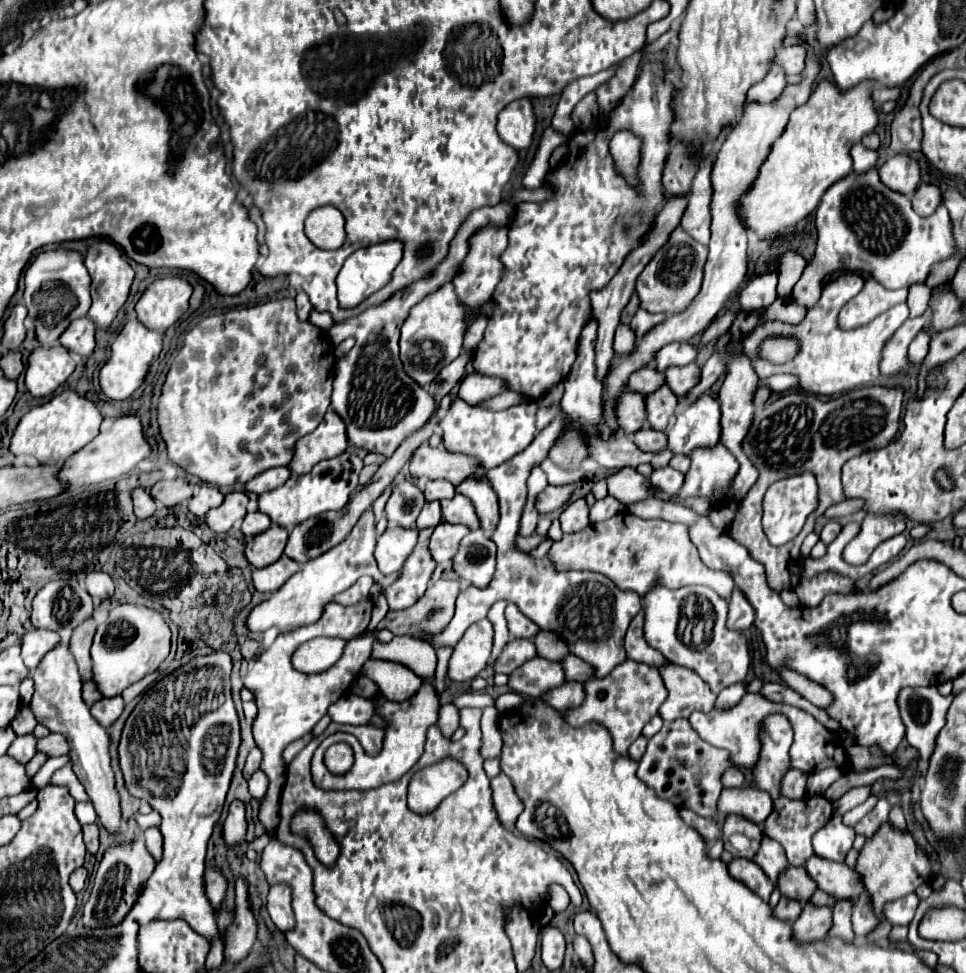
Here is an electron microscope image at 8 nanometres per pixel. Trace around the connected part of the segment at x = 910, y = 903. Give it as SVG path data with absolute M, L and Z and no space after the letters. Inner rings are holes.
M908 894L900 900L894 900L894 902L888 902L882 910L884 918L890 920L892 924L904 924L908 926L910 920L914 918L914 912L916 912L916 906L918 906L918 896L916 894Z

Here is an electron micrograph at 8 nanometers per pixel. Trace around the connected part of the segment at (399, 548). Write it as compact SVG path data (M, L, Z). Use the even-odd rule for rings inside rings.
M386 528L386 532L376 542L376 562L382 574L392 574L402 568L406 558L412 554L418 542L416 528Z

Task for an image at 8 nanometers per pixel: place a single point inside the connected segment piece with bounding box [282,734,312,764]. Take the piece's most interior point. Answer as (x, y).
(293, 748)

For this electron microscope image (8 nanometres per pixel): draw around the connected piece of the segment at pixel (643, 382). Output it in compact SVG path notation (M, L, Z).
M642 368L638 372L634 372L634 376L630 376L630 390L642 392L642 394L650 394L656 392L658 388L662 388L666 384L666 376L662 372L658 372L656 368Z

